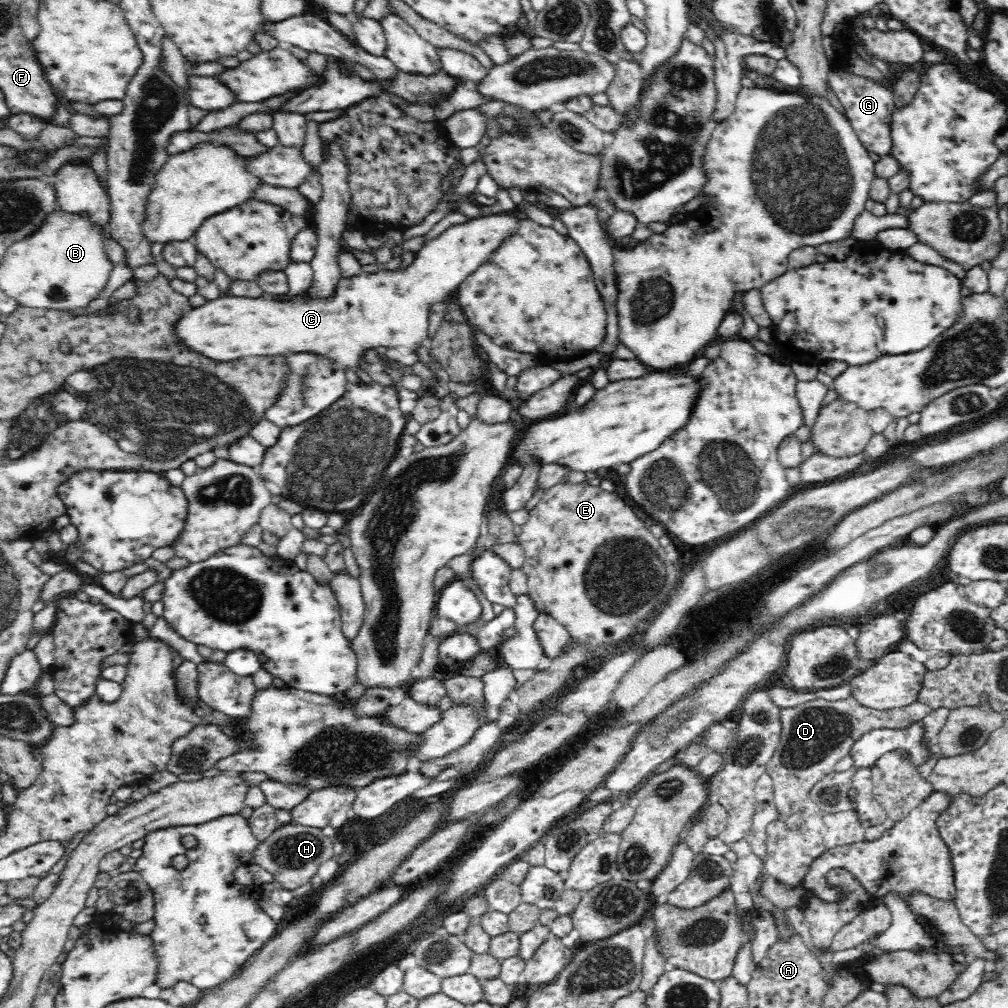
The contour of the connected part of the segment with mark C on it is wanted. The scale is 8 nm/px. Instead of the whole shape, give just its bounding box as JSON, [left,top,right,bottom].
[176,214,518,377]

